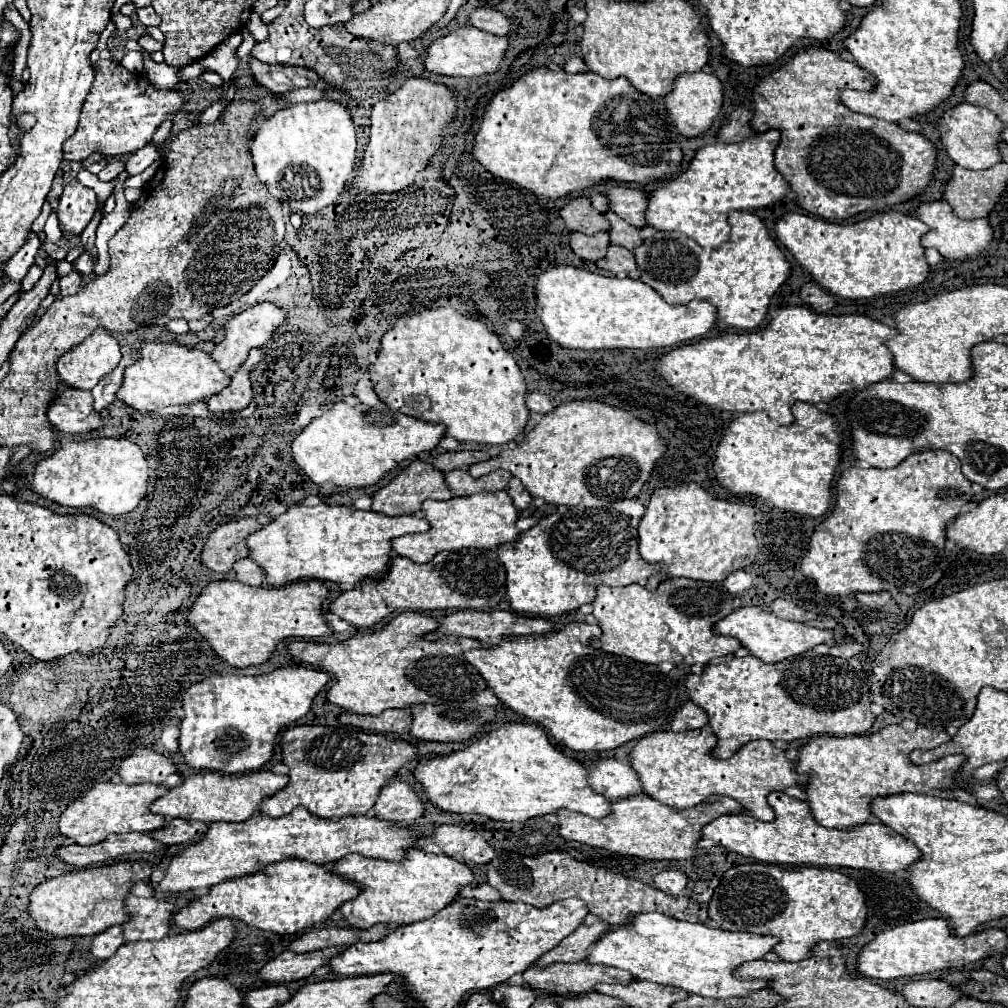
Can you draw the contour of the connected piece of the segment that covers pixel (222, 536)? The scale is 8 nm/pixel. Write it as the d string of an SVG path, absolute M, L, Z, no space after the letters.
M254 519L228 521L216 527L202 547L202 553L200 553L202 565L216 573L228 573L234 561L248 557L244 539L258 529L260 529L260 523Z

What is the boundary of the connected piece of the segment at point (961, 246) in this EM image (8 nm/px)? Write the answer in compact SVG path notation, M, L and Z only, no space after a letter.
M930 201L930 203L920 203L916 209L916 217L922 219L930 229L922 237L924 247L934 247L942 257L946 259L964 259L964 257L974 257L982 249L988 247L992 239L992 229L986 219L960 219L952 213L952 209L946 205L946 201Z

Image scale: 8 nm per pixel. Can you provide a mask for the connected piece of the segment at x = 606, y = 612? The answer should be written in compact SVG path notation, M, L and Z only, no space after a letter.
M666 579L658 585L656 591L646 591L642 585L626 585L626 587L596 587L596 597L592 601L592 615L596 617L602 637L594 639L594 647L624 655L628 659L640 661L640 663L686 663L686 665L706 665L714 659L732 655L740 641L734 637L722 637L712 633L712 625L726 617L734 605L734 595L730 595L722 583L706 583L706 581L694 581L694 579Z

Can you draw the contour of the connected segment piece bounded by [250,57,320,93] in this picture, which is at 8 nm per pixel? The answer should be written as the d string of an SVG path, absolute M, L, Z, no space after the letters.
M250 57L252 77L272 93L284 93L298 87L318 85L318 75L306 67L290 67L290 65L270 65Z

